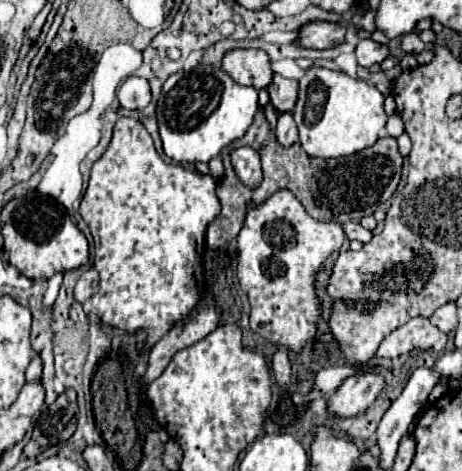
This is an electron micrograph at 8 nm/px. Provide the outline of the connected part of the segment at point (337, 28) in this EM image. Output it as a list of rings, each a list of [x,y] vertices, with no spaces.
[[[315,21],[315,23],[301,27],[299,43],[311,49],[331,49],[345,41],[345,33],[347,33],[347,27],[341,23]]]

